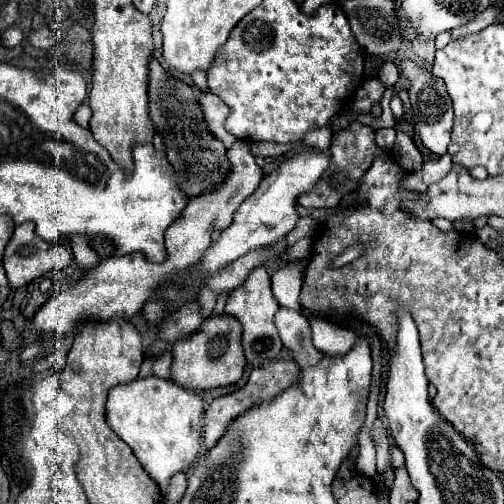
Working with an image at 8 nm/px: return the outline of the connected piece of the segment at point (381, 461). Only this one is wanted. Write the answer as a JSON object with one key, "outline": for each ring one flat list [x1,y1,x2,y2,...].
{"outline":[[377,417,375,425,371,429,371,437,377,447,377,471,383,471,389,463,389,429,387,429,383,417]]}

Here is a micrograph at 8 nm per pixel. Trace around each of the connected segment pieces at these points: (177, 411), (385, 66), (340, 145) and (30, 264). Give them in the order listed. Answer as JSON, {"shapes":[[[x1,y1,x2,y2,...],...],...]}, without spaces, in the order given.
{"shapes":[[[149,375,109,389,107,423,133,449,143,469,157,481,161,493,167,491,175,473,187,471,203,453,205,403,187,387]],[[392,62,383,63,378,77,386,87,392,87,400,78,399,68]],[[353,121,347,129,339,131,333,135,333,143,331,143,331,159,329,159,329,169,323,173,323,177,313,185,311,191,303,193,297,201,311,209,311,207,337,207,343,193,349,193,353,189,357,189,361,177,367,173,371,161,379,155,385,155,381,147,375,145,375,139,373,139,373,127,369,125,363,125,363,123,357,123]],[[25,221,25,223,21,223,21,225,15,227,13,239,7,245,7,249,5,249,3,263,5,263,5,271,7,271,11,287,21,287,21,285,33,281,33,279,41,277,47,271,67,267,71,263,71,251,65,245,61,245,61,243,45,241,43,237,39,237,35,233,35,223,33,221]]]}

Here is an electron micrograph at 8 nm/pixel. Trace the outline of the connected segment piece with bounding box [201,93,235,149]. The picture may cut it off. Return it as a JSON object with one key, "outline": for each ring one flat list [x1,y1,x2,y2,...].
{"outline":[[205,93,201,97,201,109,205,113,205,121,207,121,209,129,213,131,213,135,217,139,221,139,225,143,225,147,229,149,233,145,233,141,235,141,235,137,231,133,227,133,225,127,223,127,225,119,229,115,229,107,223,103,221,97,217,97,213,93]]}

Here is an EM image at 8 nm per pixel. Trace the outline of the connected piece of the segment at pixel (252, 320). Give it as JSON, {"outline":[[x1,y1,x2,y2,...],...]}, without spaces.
{"outline":[[263,267,253,269,253,273,249,273,249,277,243,283,243,291,245,293,231,293,229,295,227,305,225,305,225,313,237,317,243,325,243,349,245,349,247,361,253,365,261,365,265,361,273,361,283,349,277,327,273,323,273,317,279,309,279,303,271,293,269,271]]}

